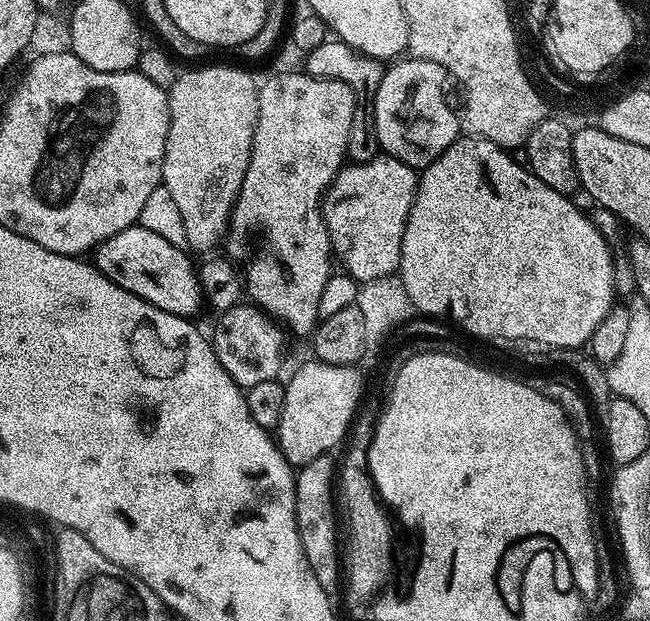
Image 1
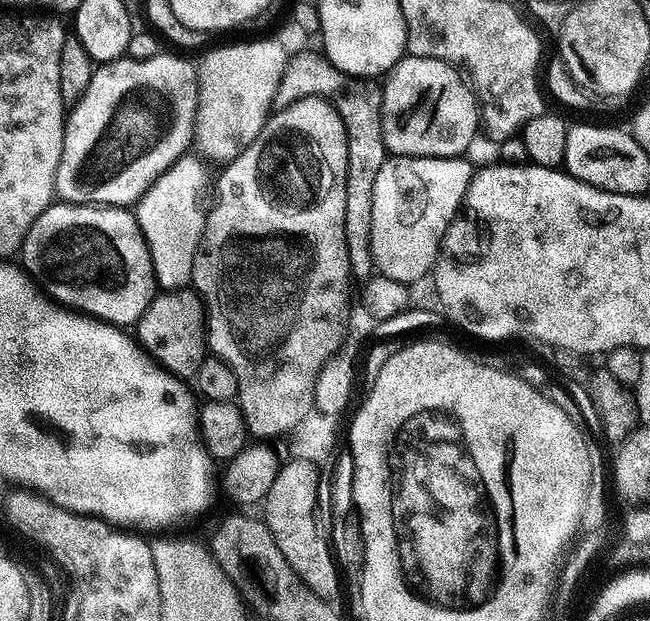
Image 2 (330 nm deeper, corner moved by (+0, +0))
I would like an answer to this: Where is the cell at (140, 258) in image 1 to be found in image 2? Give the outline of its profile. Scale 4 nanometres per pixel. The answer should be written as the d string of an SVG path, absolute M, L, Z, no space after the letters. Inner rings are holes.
M53 202L36 219L34 226L30 226L24 239L24 247L20 249L18 256L24 271L57 304L82 312L85 316L105 320L108 324L135 325L158 291L146 238L138 226L135 211L124 206Z

